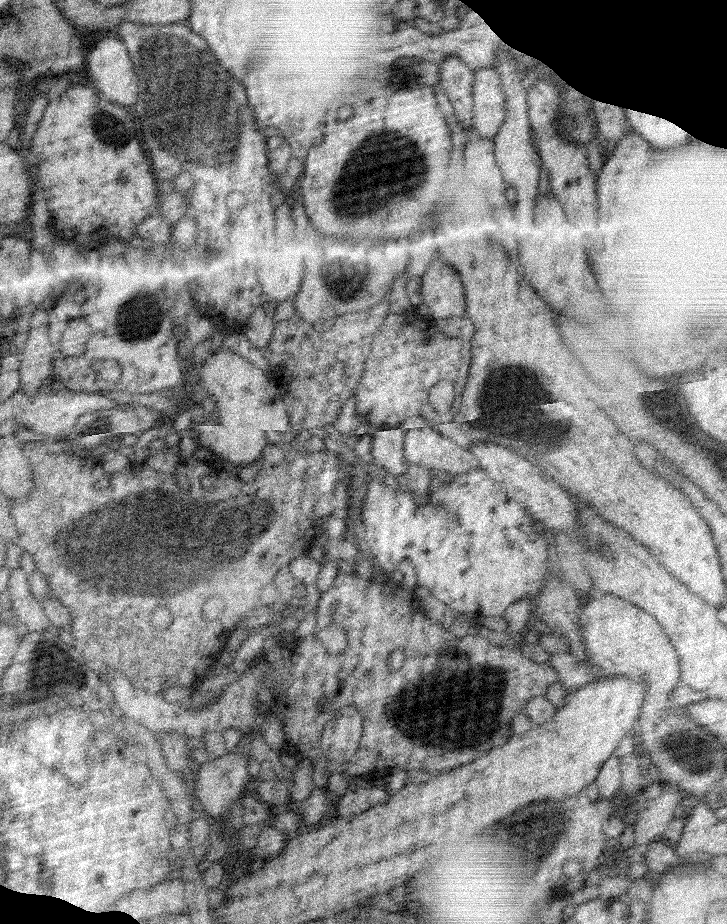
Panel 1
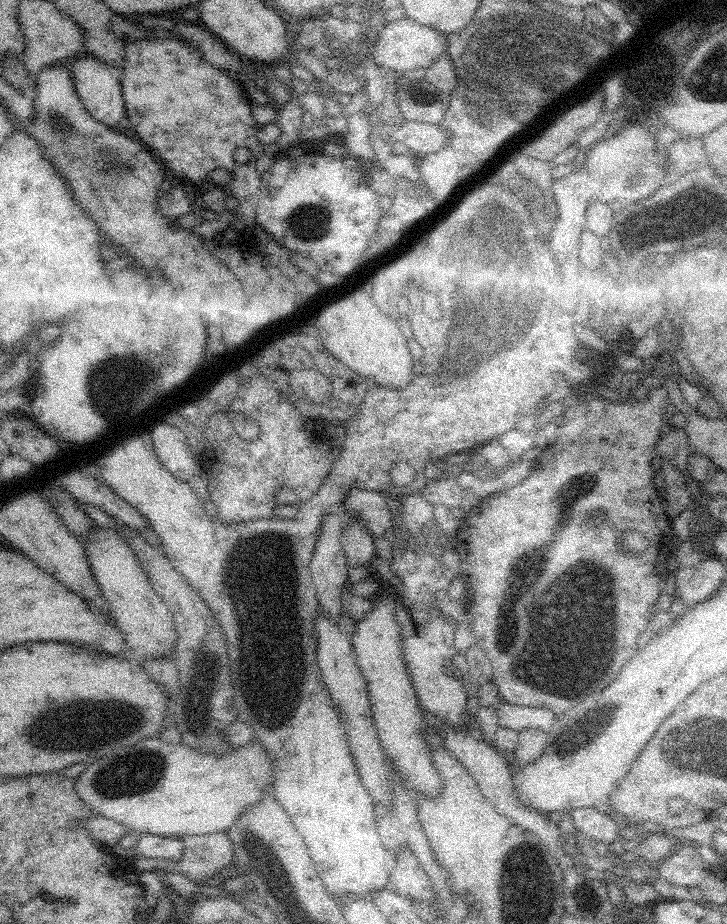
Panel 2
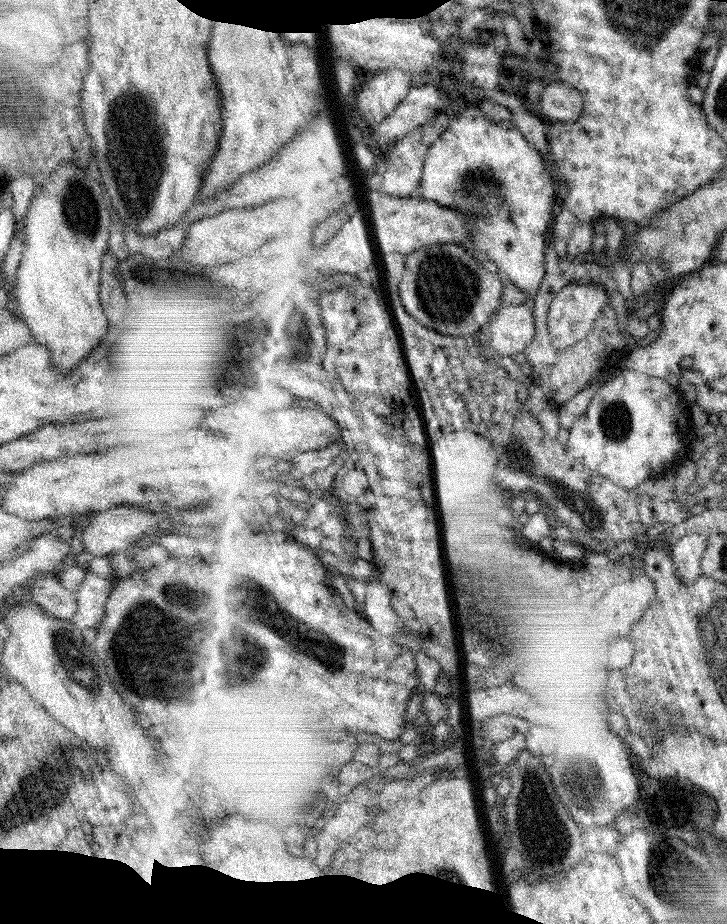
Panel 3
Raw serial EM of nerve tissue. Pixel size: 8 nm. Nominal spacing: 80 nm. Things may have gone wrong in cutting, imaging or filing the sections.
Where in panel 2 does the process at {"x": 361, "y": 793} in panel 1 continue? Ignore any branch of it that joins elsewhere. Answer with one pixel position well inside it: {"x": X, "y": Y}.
{"x": 696, "y": 584}

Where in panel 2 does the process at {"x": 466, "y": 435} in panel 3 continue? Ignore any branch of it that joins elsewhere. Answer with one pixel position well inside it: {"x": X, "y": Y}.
{"x": 353, "y": 329}

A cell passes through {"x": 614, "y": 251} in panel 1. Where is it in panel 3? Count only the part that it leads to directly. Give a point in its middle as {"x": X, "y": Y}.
{"x": 268, "y": 84}

